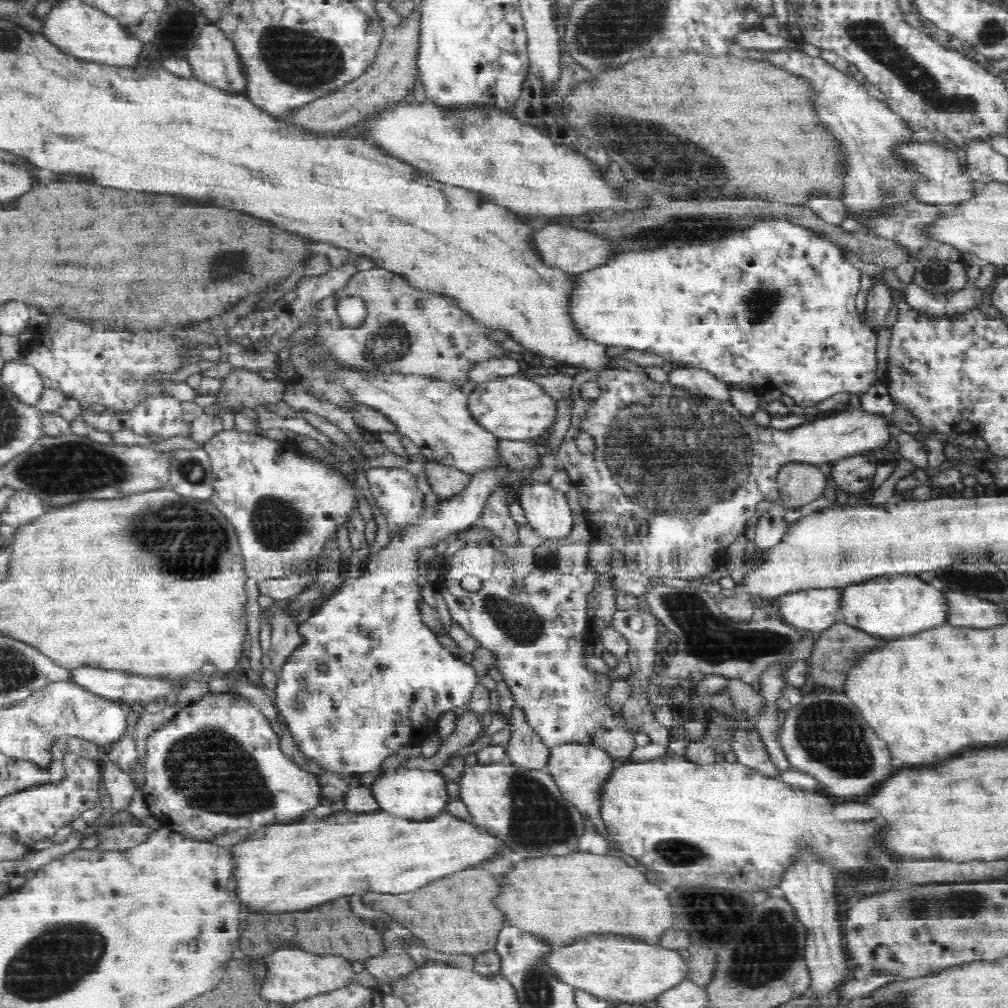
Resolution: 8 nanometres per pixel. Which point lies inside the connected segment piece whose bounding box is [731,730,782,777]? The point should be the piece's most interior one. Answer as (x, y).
(750, 749)

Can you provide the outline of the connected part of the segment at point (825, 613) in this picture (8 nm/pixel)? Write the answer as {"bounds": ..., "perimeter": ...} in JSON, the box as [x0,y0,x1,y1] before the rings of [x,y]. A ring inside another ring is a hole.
{"bounds":[782,587,846,631],"perimeter":[[[846,587],[812,588],[782,595],[782,619],[807,631],[824,631],[839,621],[844,590]]]}

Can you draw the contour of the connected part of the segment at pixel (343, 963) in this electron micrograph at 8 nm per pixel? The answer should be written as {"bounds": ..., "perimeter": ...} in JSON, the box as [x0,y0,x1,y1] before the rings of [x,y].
{"bounds":[262,947,356,1004],"perimeter":[[[282,947],[268,960],[268,976],[262,986],[262,996],[276,1002],[294,1004],[312,996],[326,994],[354,983],[356,972],[352,961],[338,956],[318,956],[298,947]]]}

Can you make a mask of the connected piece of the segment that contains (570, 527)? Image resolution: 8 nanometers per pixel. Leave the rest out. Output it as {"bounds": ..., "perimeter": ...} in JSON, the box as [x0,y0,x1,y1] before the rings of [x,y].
{"bounds":[519,481,575,544],"perimeter":[[[540,481],[530,482],[520,493],[519,501],[523,504],[529,525],[542,539],[559,540],[559,544],[569,540],[575,527],[574,516],[568,507],[568,500],[562,491],[558,491]]]}

